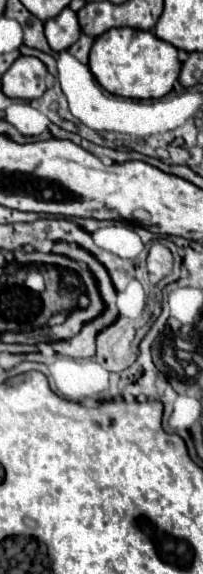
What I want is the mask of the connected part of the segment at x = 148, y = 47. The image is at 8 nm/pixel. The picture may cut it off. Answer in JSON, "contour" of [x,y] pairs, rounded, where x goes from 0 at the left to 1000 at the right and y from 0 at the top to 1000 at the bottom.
{"contour":[[[547,49],[448,84],[438,118],[478,143],[547,164],[655,174],[773,174],[852,157],[892,125],[872,84],[813,70],[783,70],[734,52],[665,49]]]}

